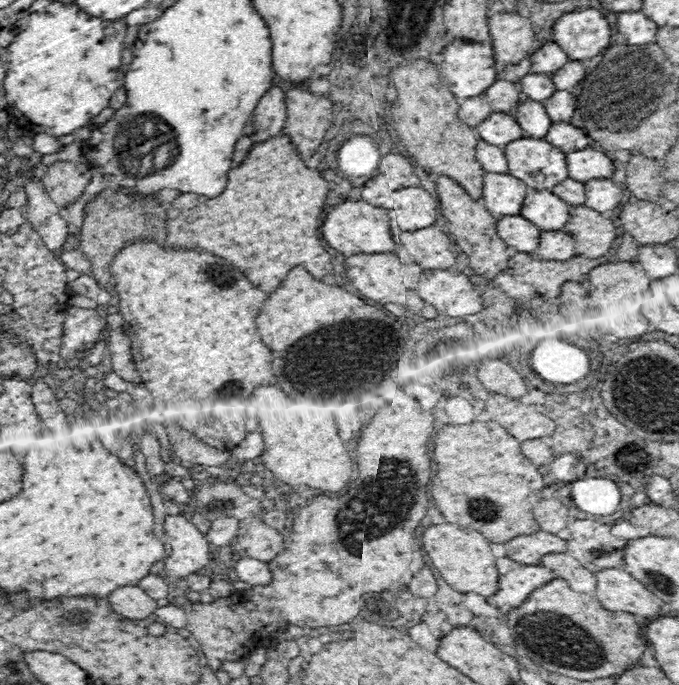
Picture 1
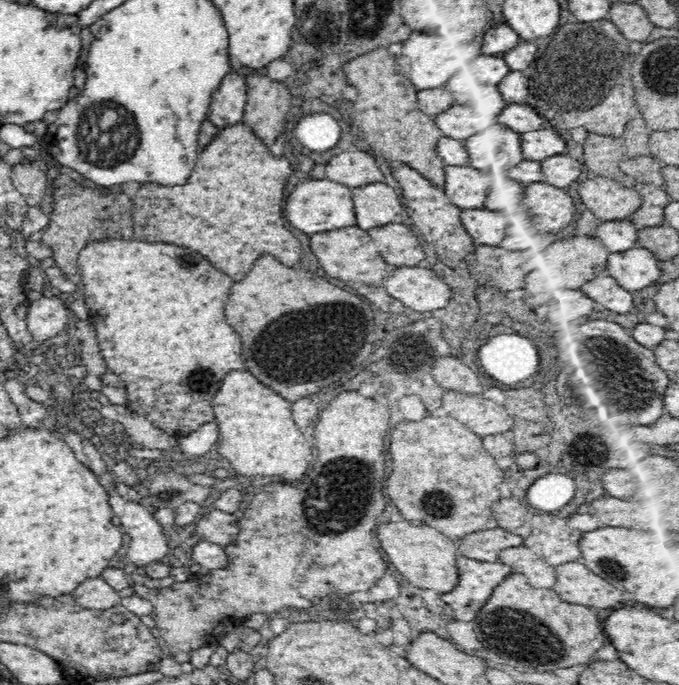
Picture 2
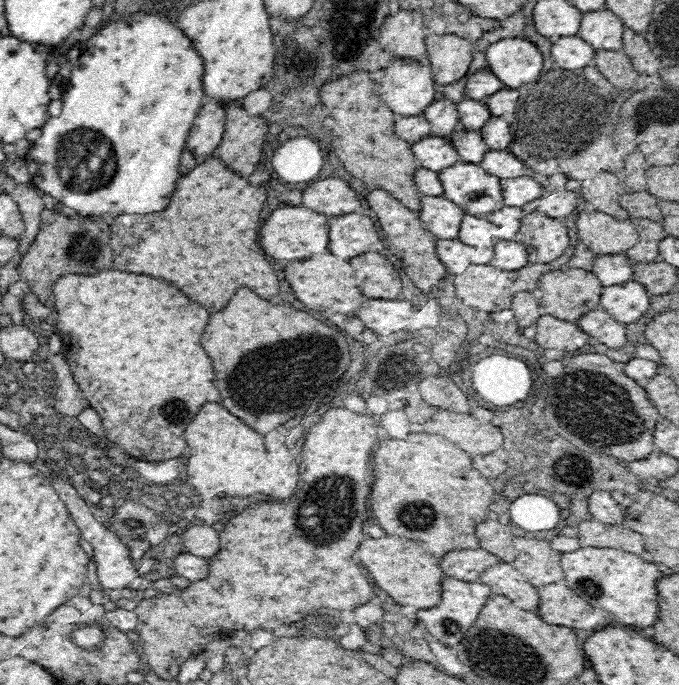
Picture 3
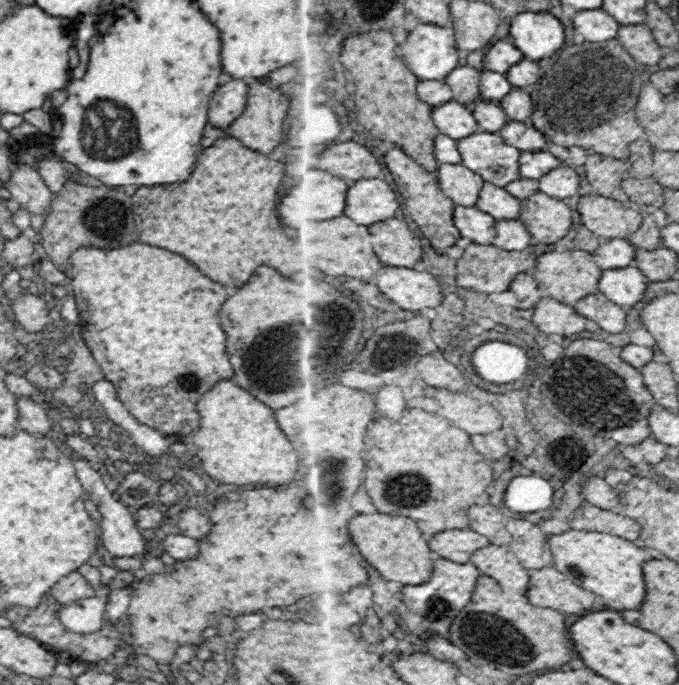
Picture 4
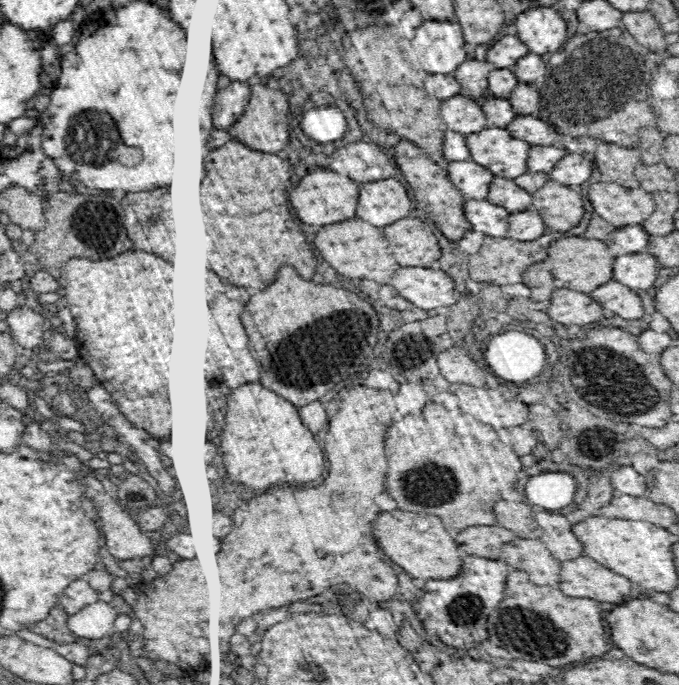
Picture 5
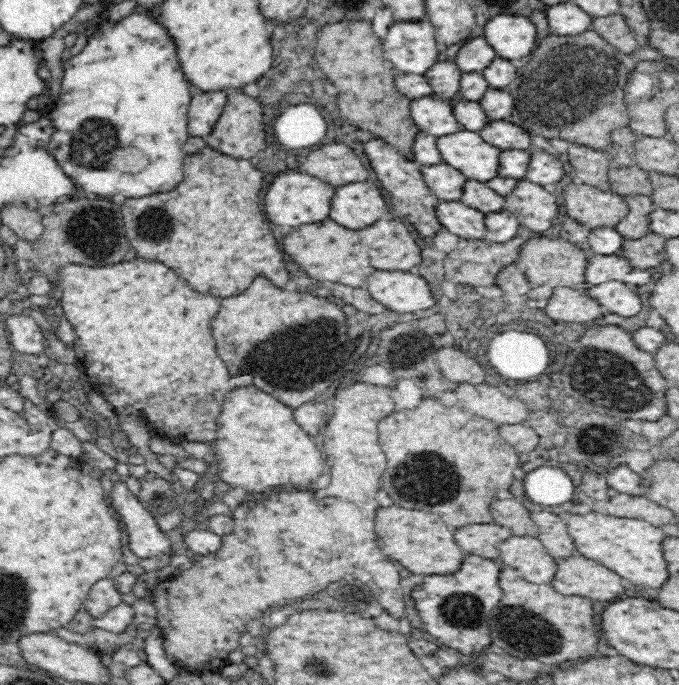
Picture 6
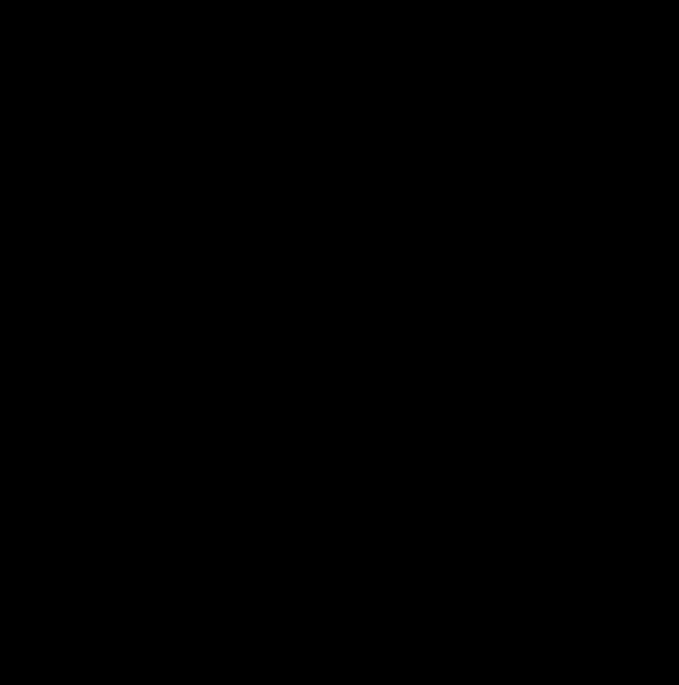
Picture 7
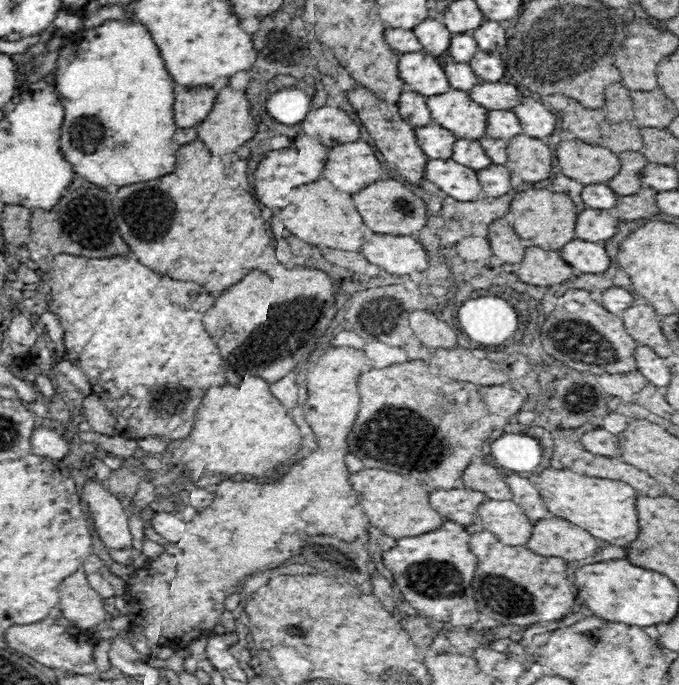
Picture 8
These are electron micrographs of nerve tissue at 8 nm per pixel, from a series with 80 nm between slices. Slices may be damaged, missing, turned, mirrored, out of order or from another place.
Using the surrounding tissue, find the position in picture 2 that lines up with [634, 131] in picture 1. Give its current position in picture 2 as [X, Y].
[591, 108]

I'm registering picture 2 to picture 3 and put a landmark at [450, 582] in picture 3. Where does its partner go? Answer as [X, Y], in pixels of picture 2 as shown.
[465, 563]

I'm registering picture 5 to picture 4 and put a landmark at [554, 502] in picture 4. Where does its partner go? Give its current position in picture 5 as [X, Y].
[584, 492]

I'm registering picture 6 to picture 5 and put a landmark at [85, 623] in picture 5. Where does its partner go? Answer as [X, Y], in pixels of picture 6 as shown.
[110, 621]

